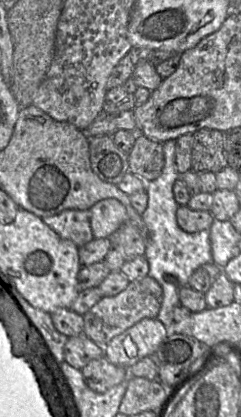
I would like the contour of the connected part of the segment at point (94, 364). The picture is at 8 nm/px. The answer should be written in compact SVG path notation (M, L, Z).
M105 356L89 361L81 372L89 388L98 393L104 393L130 376L128 368L111 363Z

